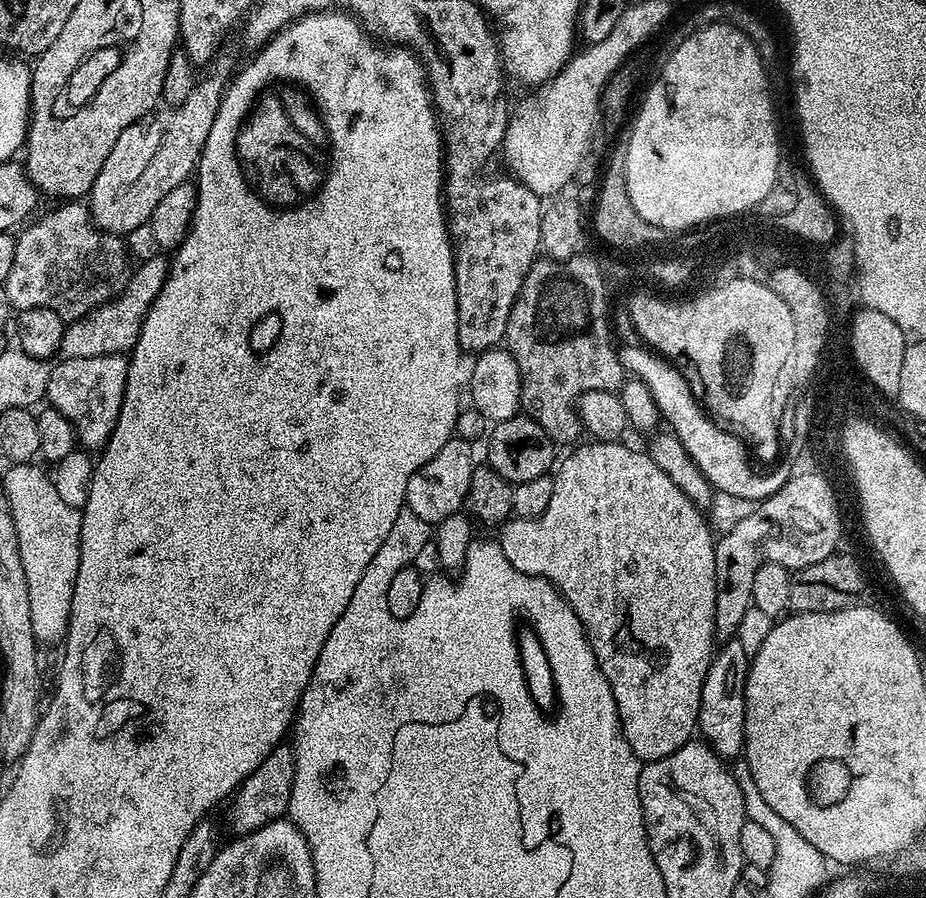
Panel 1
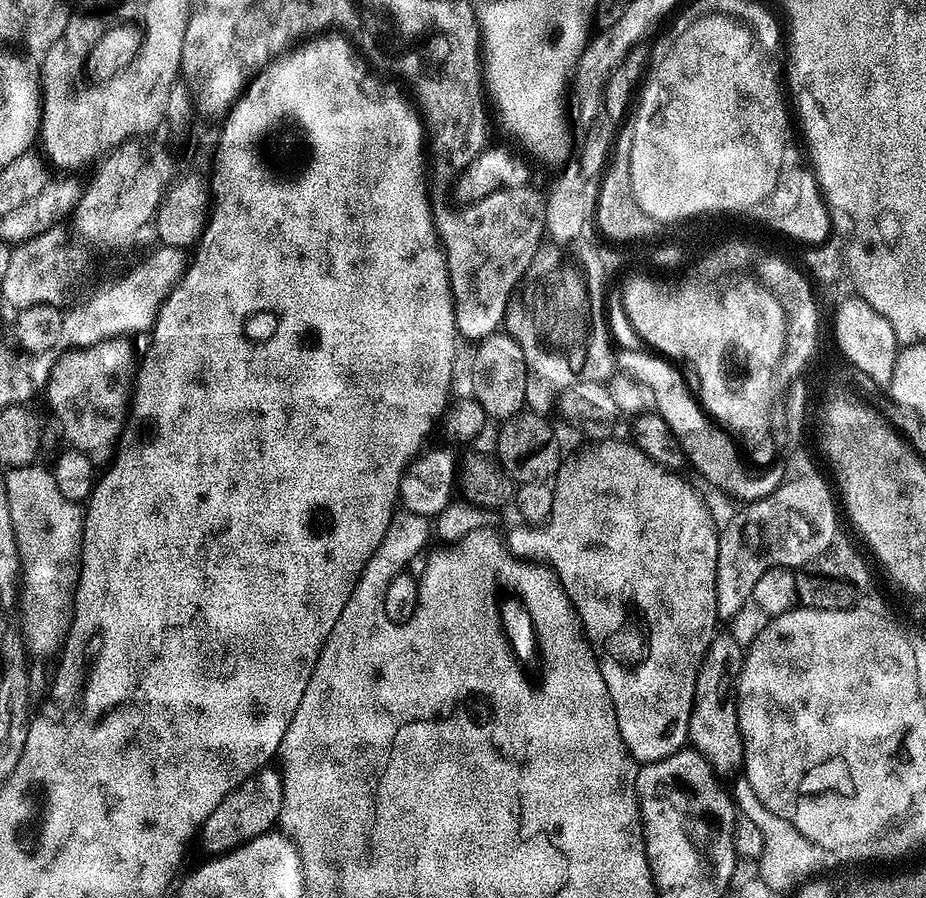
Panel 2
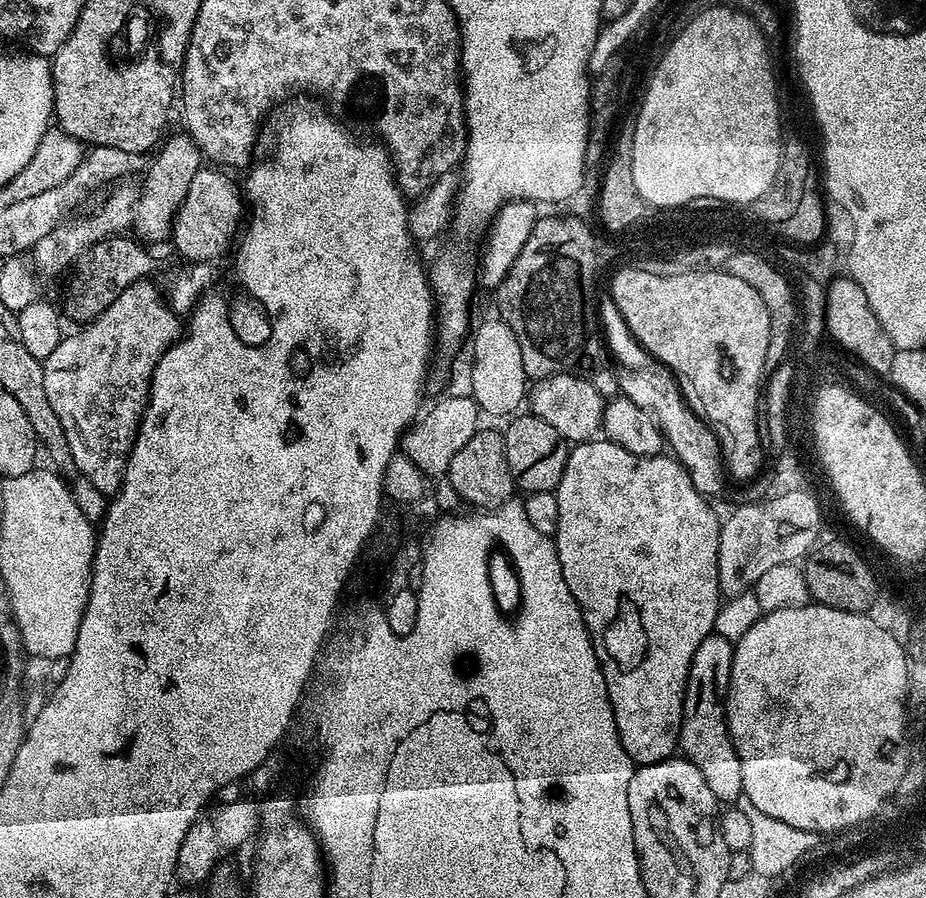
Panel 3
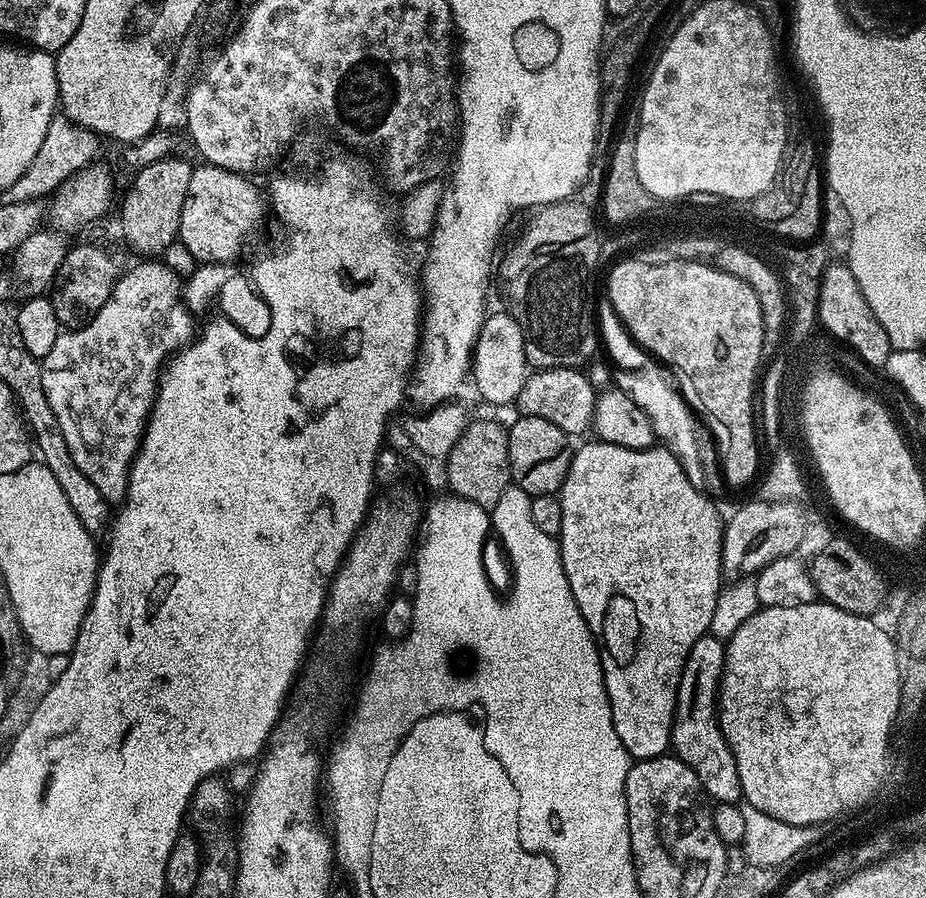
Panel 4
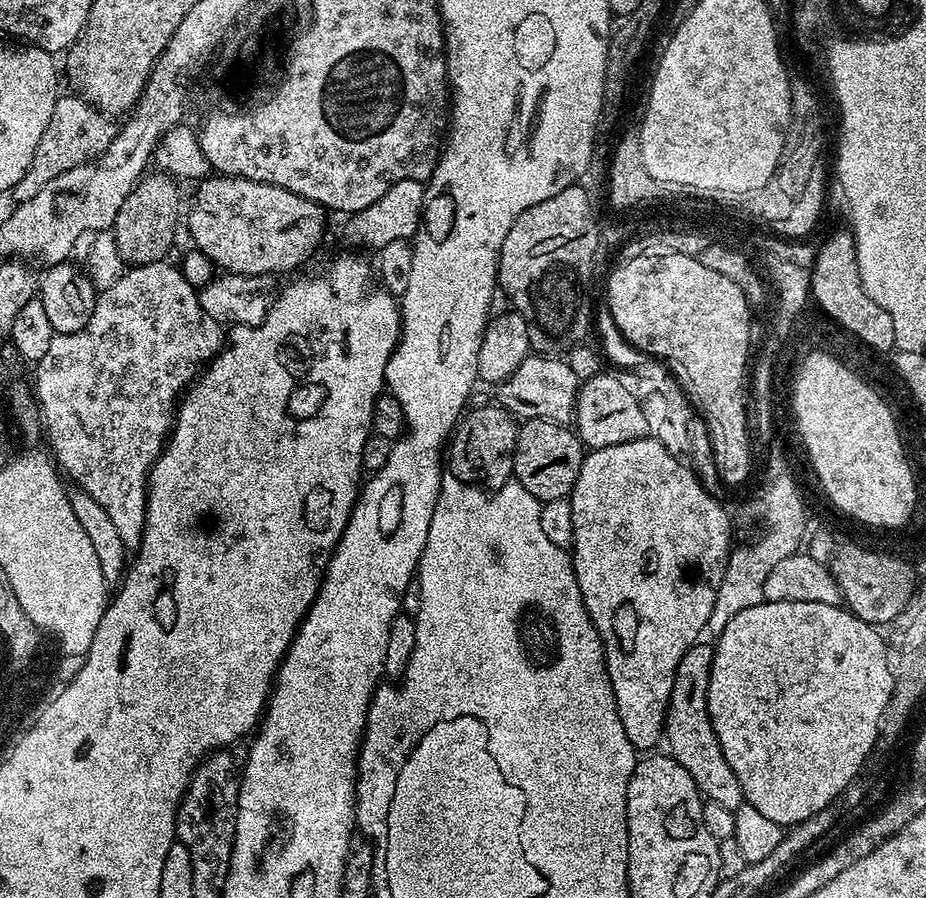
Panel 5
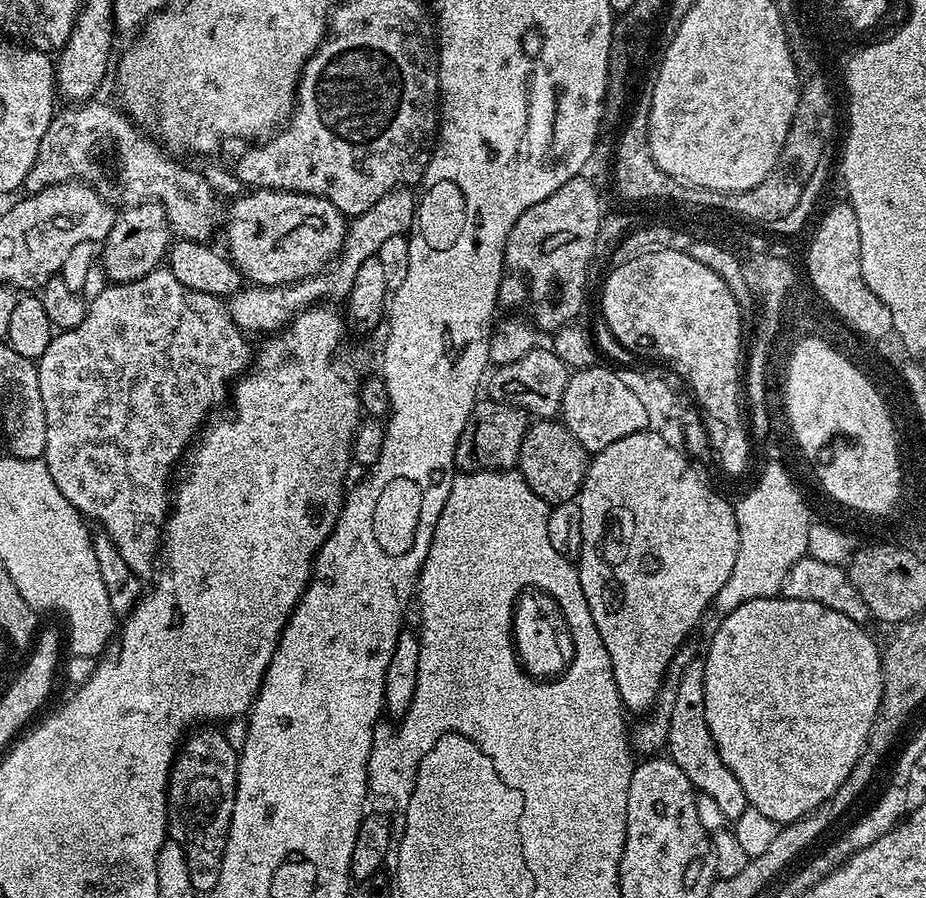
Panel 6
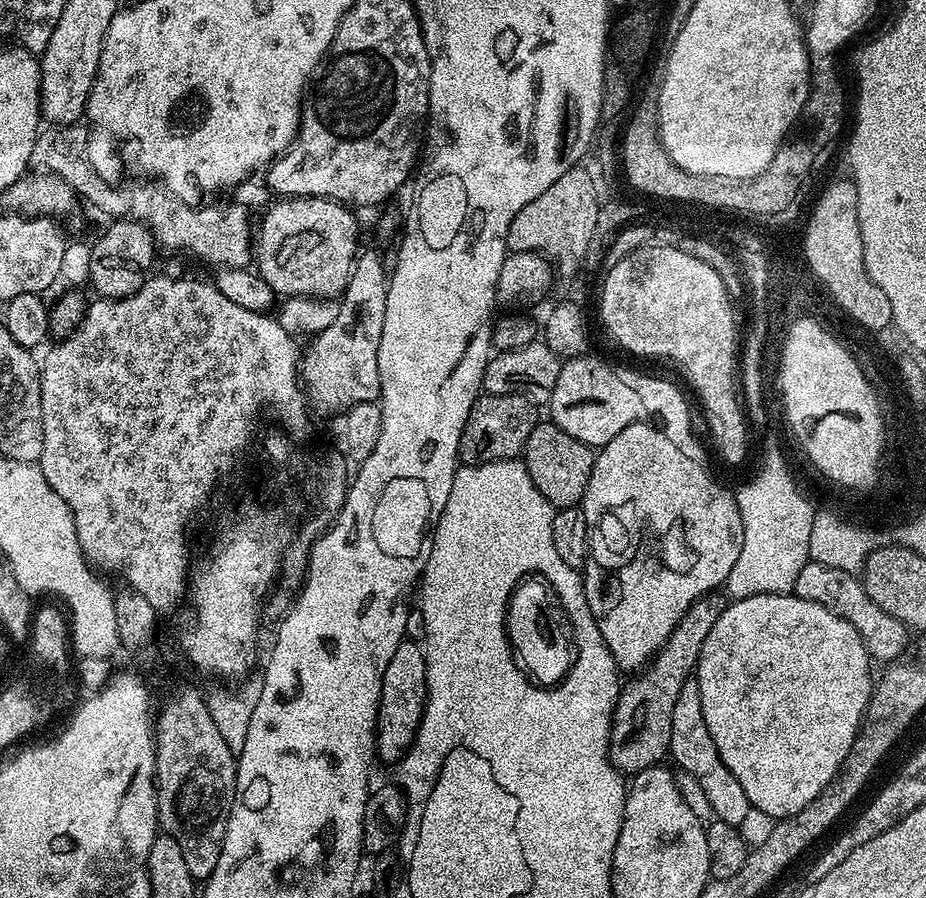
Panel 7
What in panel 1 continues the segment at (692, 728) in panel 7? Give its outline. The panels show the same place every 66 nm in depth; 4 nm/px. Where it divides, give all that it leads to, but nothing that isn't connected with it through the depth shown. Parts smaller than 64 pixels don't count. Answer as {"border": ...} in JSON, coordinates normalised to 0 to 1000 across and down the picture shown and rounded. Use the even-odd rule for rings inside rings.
{"border":[[[794,710],[783,713],[772,723],[769,741],[762,746],[762,759],[758,759],[758,782],[752,801],[754,815],[759,827],[771,834],[783,849],[794,847],[803,835],[803,765],[809,738],[810,732],[805,724],[801,724],[801,715],[797,715]]]}

